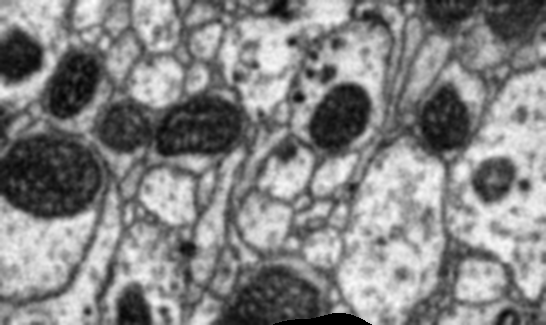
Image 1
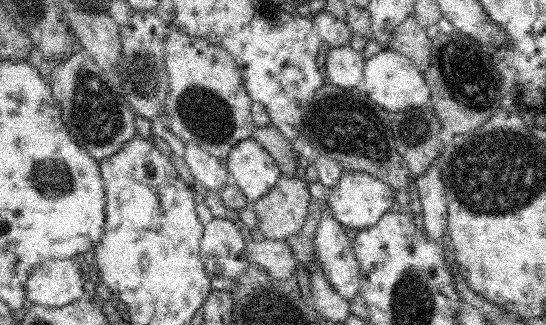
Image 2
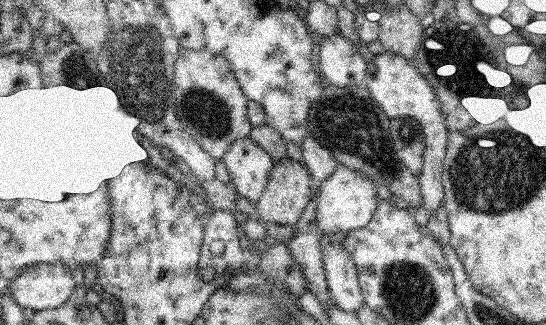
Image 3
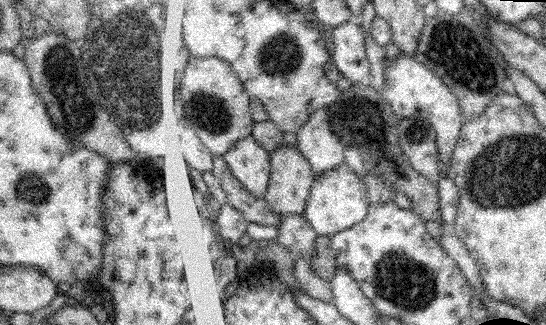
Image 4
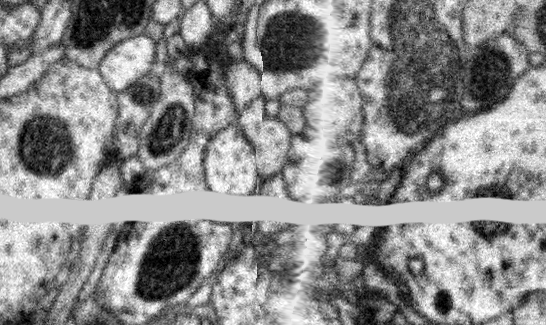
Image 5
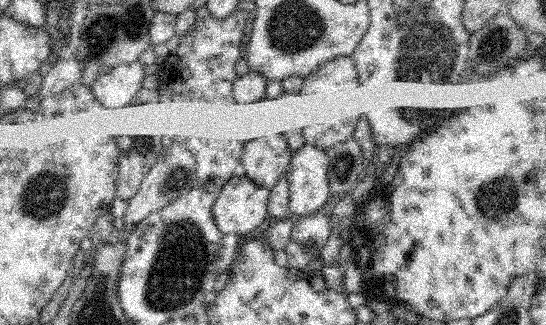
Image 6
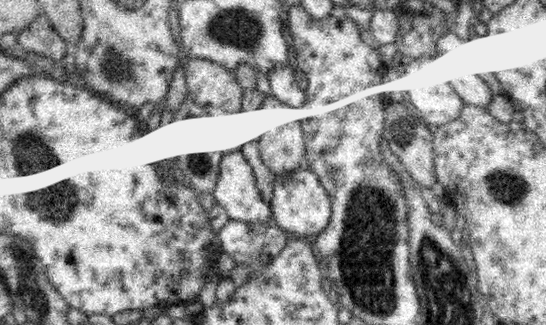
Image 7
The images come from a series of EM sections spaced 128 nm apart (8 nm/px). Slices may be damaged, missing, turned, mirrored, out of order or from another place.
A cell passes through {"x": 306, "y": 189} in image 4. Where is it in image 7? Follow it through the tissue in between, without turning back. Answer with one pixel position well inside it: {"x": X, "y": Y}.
{"x": 283, "y": 142}

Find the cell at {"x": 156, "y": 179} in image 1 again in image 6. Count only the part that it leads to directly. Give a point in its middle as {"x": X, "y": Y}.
{"x": 239, "y": 207}

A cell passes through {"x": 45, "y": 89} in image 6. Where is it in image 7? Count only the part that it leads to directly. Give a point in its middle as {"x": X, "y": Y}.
{"x": 464, "y": 82}

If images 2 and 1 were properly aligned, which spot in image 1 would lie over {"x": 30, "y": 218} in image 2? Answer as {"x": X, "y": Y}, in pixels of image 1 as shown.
{"x": 515, "y": 218}

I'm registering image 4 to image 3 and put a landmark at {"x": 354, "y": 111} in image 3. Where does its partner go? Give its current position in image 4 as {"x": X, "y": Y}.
{"x": 365, "y": 110}

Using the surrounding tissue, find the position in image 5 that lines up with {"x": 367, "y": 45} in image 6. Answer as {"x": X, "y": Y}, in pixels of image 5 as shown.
{"x": 369, "y": 66}

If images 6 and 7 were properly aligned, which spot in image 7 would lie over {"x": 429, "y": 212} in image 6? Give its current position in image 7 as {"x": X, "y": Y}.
{"x": 119, "y": 214}

